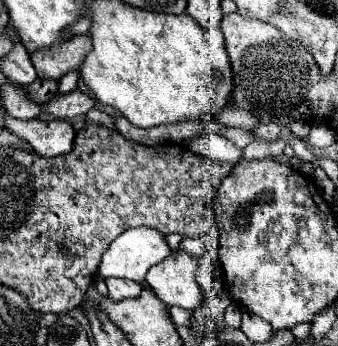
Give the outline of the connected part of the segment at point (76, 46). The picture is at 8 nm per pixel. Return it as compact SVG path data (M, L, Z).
M74 35L68 43L54 45L52 49L36 53L32 63L42 79L60 79L68 71L78 69L86 55L92 51L92 39L88 35Z

